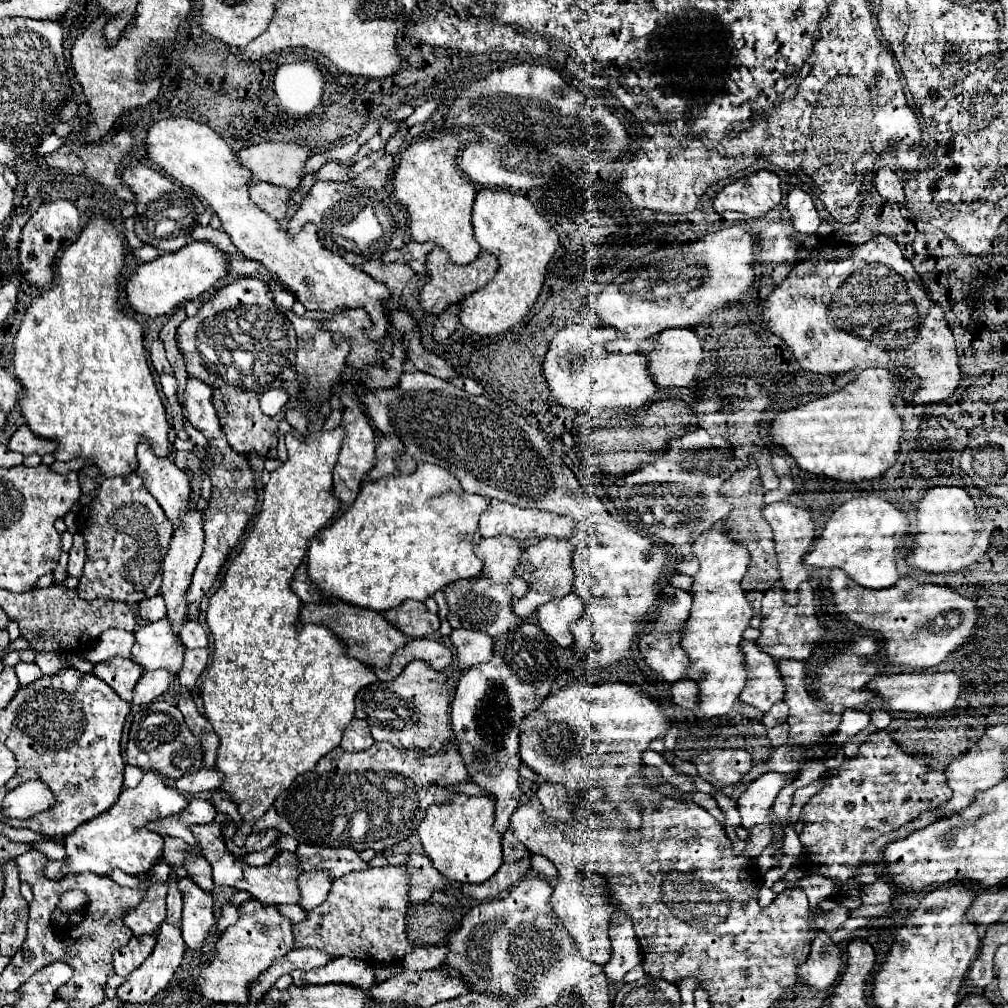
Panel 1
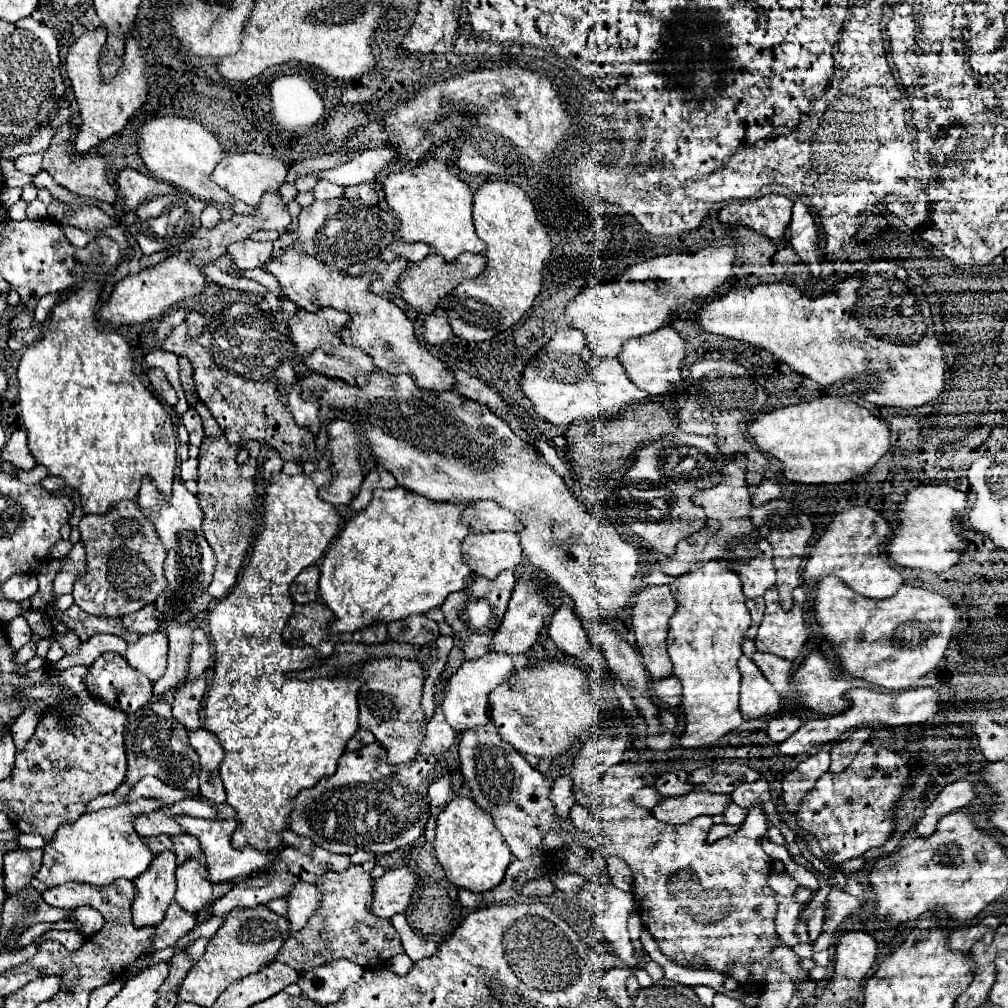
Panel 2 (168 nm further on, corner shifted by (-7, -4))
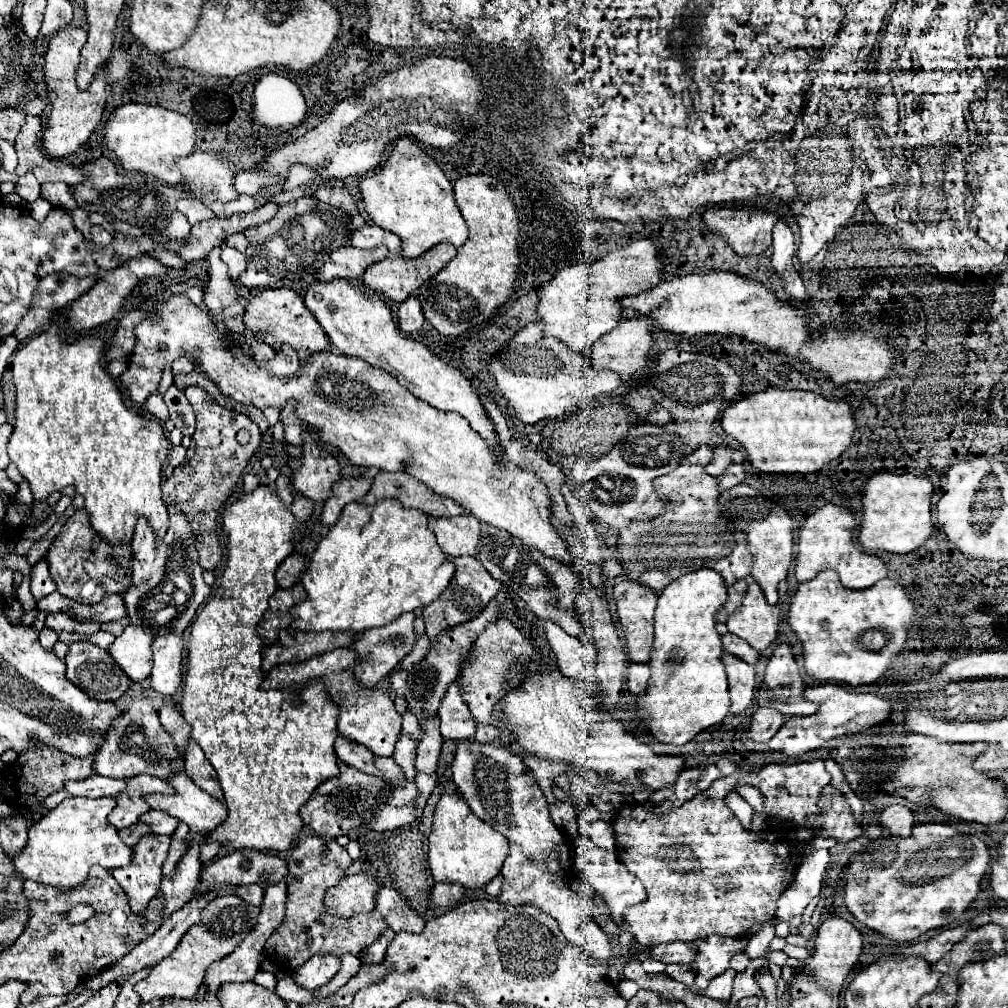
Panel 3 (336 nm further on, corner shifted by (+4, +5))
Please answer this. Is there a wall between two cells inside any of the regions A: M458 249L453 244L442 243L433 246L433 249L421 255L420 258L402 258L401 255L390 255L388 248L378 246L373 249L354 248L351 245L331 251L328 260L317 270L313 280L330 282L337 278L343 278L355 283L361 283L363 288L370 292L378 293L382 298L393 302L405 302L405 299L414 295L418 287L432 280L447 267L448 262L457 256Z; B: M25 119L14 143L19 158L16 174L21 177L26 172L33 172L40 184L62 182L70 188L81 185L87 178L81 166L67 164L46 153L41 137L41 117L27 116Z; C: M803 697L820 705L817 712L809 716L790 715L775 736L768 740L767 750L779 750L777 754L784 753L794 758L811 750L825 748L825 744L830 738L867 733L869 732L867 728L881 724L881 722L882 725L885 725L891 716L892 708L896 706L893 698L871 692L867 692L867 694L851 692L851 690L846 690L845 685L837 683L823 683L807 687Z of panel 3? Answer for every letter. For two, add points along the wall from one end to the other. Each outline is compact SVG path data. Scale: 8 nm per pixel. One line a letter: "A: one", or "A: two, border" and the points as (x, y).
A: two, border (389, 255), (375, 261), (362, 275), (362, 282)
B: one
C: one

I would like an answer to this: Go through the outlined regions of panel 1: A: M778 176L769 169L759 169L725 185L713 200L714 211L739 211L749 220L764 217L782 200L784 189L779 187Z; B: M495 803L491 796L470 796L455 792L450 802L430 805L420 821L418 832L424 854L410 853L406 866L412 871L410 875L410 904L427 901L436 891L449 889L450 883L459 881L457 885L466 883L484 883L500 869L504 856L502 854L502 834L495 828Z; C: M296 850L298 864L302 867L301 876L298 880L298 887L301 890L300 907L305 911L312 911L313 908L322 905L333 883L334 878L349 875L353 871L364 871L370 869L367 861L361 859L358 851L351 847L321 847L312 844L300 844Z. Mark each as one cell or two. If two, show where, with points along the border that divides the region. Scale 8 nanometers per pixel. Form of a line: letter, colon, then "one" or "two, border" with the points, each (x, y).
A: one
B: two, border (424, 854), (436, 868), (449, 883)
C: two, border (302, 871), (314, 867), (322, 867), (333, 878)

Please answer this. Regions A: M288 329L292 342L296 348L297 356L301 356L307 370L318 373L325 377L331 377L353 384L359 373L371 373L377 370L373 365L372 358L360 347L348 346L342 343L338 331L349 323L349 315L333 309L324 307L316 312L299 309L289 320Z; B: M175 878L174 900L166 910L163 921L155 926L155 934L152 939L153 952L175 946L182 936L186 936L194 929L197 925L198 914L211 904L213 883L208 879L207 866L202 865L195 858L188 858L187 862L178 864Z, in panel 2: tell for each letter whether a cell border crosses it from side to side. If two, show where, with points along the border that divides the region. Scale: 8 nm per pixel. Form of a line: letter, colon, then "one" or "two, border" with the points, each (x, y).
A: one
B: two, border (173, 902), (177, 902), (189, 913), (197, 914)

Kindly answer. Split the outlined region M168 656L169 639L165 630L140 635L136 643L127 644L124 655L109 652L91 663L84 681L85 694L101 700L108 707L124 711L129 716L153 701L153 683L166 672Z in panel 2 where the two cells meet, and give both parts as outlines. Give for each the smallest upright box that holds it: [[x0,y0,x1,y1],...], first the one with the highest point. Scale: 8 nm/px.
[[123,630,169,683],[85,652,154,716]]

